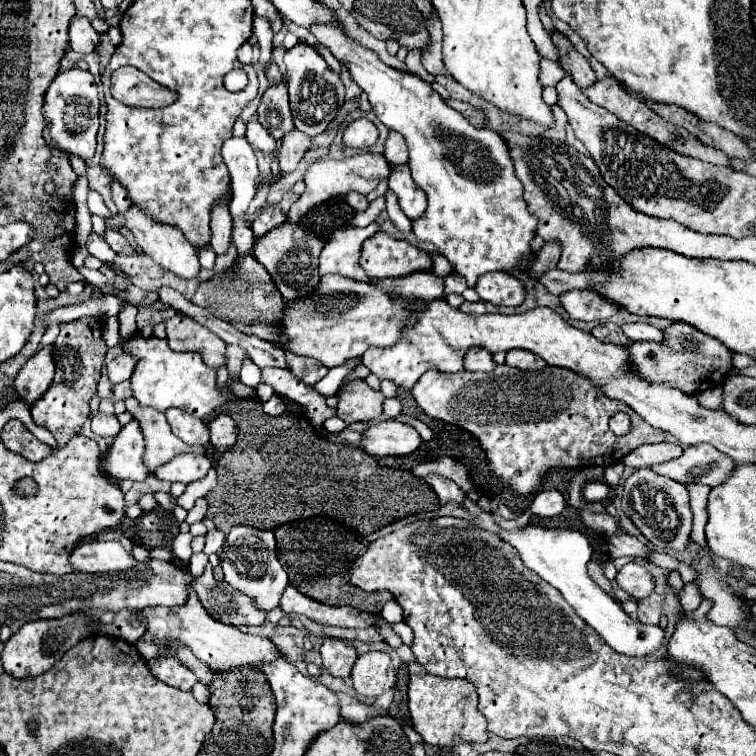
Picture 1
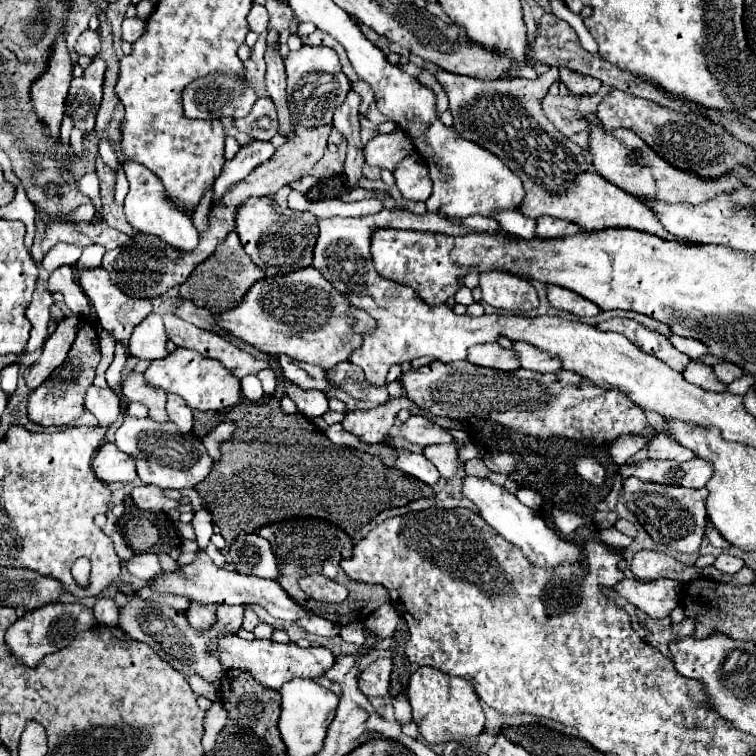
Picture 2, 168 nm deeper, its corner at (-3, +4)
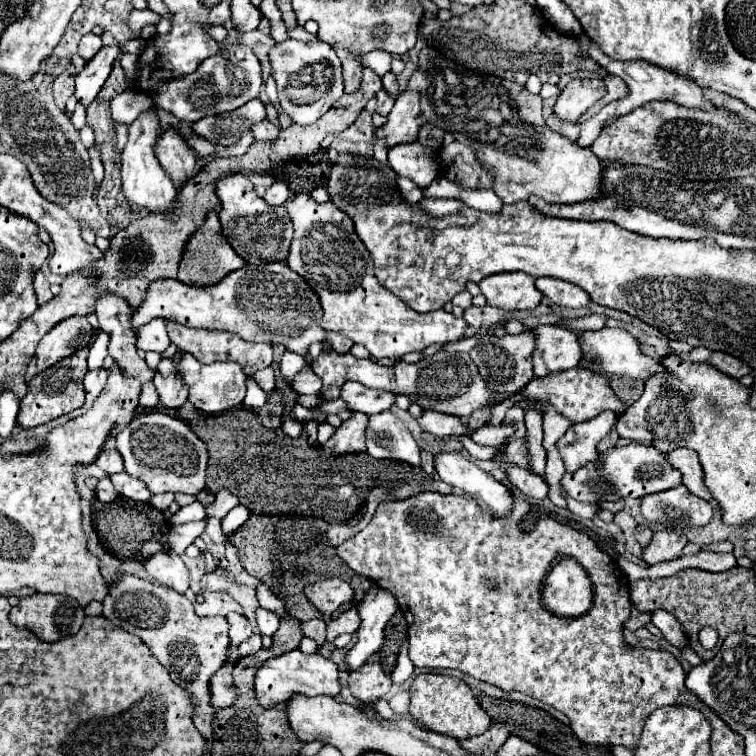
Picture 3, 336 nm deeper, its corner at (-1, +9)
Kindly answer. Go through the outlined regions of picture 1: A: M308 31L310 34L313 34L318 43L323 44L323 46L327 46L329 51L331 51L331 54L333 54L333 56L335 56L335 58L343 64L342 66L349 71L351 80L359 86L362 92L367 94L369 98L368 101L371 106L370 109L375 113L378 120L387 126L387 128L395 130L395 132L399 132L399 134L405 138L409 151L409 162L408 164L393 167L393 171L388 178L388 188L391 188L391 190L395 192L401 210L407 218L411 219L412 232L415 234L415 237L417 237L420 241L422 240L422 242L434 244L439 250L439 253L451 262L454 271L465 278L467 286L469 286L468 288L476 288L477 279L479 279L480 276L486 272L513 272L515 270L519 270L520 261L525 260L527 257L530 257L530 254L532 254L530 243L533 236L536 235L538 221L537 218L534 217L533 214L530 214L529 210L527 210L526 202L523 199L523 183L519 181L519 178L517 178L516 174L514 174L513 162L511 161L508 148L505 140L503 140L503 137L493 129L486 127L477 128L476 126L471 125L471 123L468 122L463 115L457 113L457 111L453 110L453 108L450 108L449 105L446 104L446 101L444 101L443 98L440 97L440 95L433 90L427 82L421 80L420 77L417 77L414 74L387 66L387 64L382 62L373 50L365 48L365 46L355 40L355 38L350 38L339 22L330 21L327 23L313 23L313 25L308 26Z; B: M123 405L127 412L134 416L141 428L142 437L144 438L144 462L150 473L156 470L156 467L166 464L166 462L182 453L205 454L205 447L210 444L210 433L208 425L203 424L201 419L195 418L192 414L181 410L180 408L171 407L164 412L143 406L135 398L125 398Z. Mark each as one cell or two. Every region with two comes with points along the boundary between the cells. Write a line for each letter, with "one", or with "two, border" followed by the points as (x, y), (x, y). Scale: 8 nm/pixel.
A: two, border (408, 164), (412, 180), (424, 192), (427, 199), (424, 212), (411, 220)
B: two, border (165, 413), (164, 416), (170, 429), (182, 441), (189, 445), (197, 444), (204, 447)

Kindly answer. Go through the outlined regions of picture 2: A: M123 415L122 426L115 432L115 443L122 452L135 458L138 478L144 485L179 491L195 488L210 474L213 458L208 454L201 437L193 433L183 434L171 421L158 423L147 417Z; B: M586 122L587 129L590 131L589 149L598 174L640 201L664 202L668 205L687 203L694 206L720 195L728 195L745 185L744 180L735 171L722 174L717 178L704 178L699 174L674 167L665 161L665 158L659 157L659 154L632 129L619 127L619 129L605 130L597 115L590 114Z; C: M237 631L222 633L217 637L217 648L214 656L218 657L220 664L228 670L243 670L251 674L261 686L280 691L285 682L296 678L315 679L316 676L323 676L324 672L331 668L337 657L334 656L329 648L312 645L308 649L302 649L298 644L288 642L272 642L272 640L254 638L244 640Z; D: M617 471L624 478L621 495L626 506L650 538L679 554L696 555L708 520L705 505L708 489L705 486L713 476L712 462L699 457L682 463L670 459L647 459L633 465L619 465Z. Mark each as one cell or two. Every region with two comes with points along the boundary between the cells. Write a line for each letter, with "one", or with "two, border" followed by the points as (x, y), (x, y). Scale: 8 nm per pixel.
A: one
B: one
C: one
D: two, border (624, 479), (635, 476), (641, 480), (661, 484), (705, 487)

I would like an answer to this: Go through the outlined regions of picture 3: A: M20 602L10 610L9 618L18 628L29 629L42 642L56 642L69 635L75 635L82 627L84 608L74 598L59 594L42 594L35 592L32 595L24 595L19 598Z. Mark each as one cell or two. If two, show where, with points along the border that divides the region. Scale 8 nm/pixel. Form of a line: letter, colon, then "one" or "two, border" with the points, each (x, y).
A: one

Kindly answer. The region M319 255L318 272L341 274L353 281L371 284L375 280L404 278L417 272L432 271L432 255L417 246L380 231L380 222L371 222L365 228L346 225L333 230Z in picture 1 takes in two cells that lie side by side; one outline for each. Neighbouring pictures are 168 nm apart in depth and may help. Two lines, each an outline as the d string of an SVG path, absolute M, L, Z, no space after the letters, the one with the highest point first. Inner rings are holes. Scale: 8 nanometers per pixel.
M371 222L365 228L346 225L331 232L319 255L318 272L341 274L353 281L374 282L361 268L364 242L380 232L380 222Z
M379 232L364 242L360 265L373 280L404 278L417 272L432 271L432 255L417 246Z

